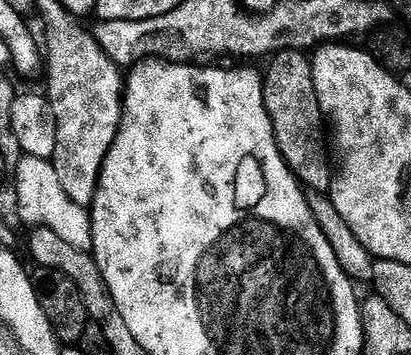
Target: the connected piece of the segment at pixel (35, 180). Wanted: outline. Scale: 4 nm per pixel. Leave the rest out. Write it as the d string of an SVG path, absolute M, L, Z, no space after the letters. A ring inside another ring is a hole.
M52 160L25 163L29 164L21 164L17 168L18 214L29 223L29 226L55 230L55 234L59 234L59 238L64 238L68 244L75 246L75 250L83 250L84 252L92 253L93 221L90 213L86 211L86 209L79 207L75 202L71 202L71 198L67 198L67 192L63 190L63 185L59 183L59 174L55 174L55 166Z

